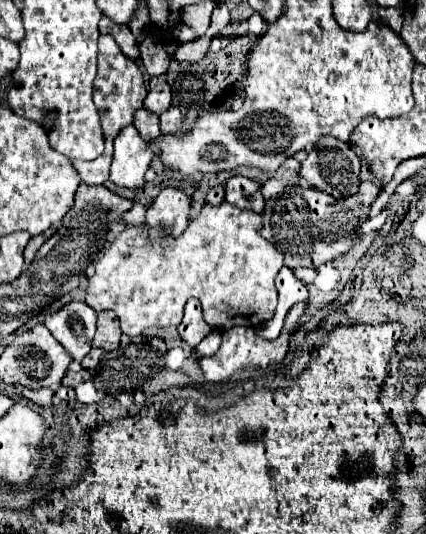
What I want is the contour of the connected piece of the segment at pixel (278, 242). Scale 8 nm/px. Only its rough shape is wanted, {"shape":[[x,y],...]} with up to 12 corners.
{"shape":[[286,186],[264,204],[262,236],[284,266],[314,268],[350,250],[380,188],[334,202]]}

